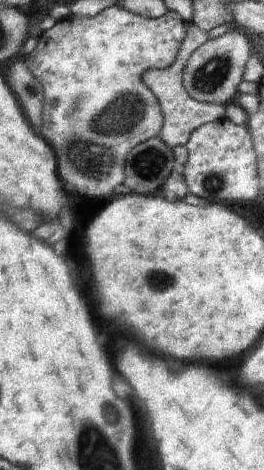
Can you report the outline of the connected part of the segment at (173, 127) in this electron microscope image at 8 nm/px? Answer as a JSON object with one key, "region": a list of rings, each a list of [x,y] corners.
{"region":[[[193,22],[186,23],[186,37],[182,39],[181,49],[179,49],[175,63],[168,68],[160,70],[147,70],[145,73],[145,82],[147,87],[158,96],[159,103],[164,113],[164,125],[162,127],[160,138],[165,142],[169,149],[177,145],[186,145],[190,141],[191,135],[199,126],[205,126],[209,122],[217,122],[218,119],[225,117],[226,106],[218,103],[203,103],[193,99],[186,91],[183,83],[182,73],[188,57],[209,40],[209,34],[198,28]]]}

